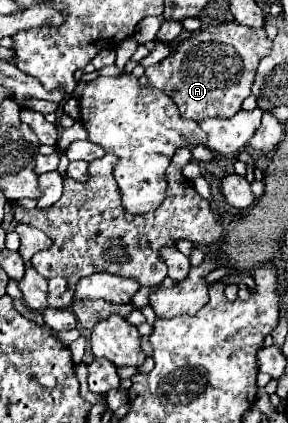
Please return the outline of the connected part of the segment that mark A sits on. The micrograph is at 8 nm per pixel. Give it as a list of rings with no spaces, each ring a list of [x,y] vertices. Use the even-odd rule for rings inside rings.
[[[223,23],[181,41],[177,53],[171,53],[165,61],[151,65],[145,75],[149,77],[149,87],[165,91],[185,119],[203,121],[207,117],[231,117],[251,95],[257,65],[265,55],[269,55],[269,51],[271,41],[263,27],[257,31],[239,23]]]

